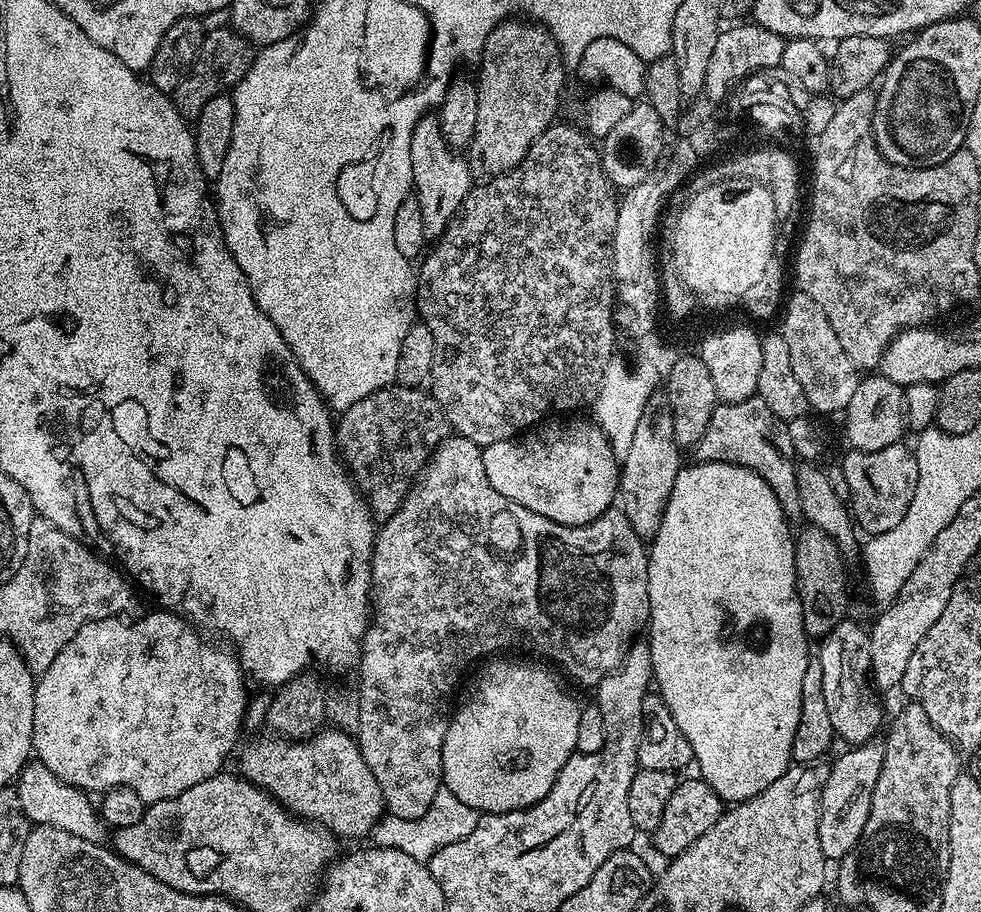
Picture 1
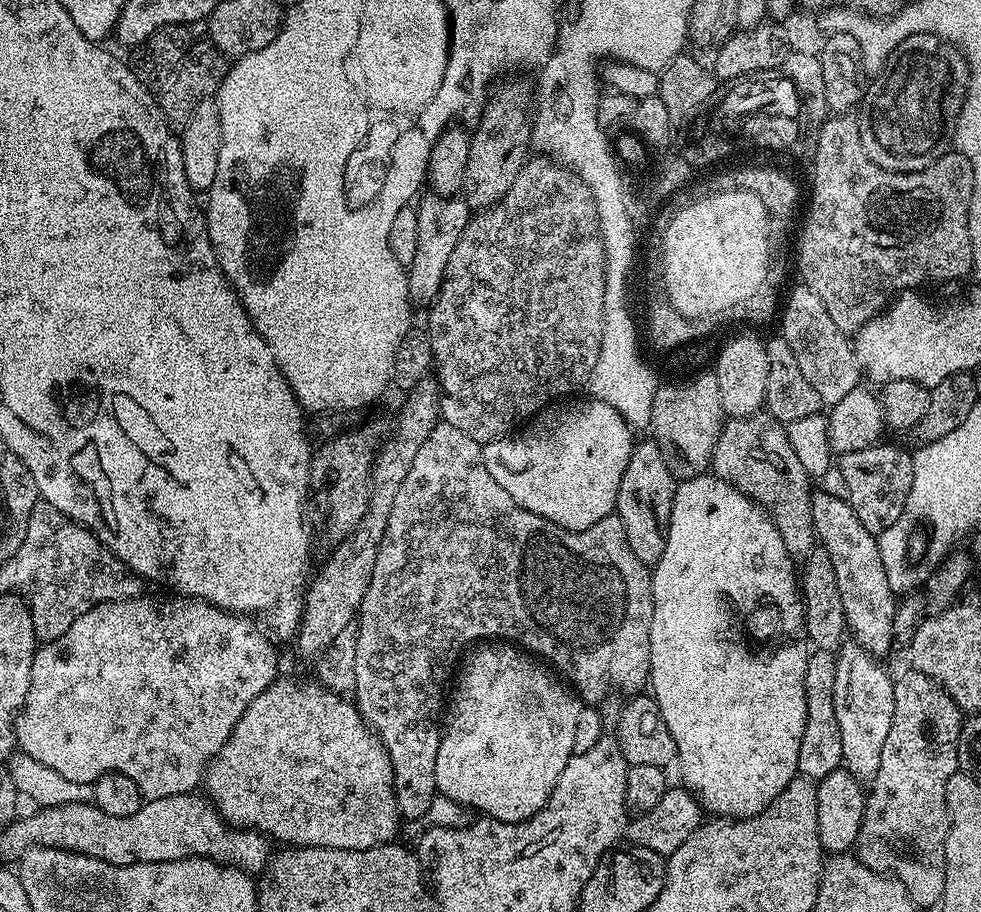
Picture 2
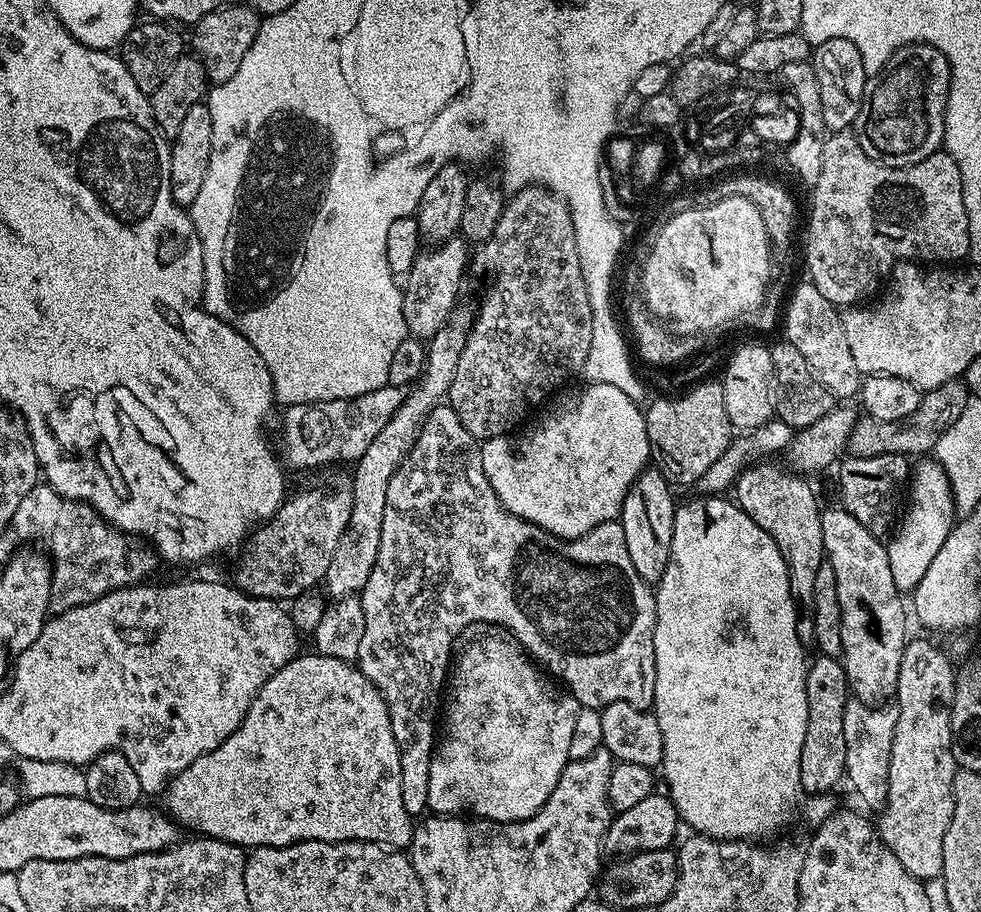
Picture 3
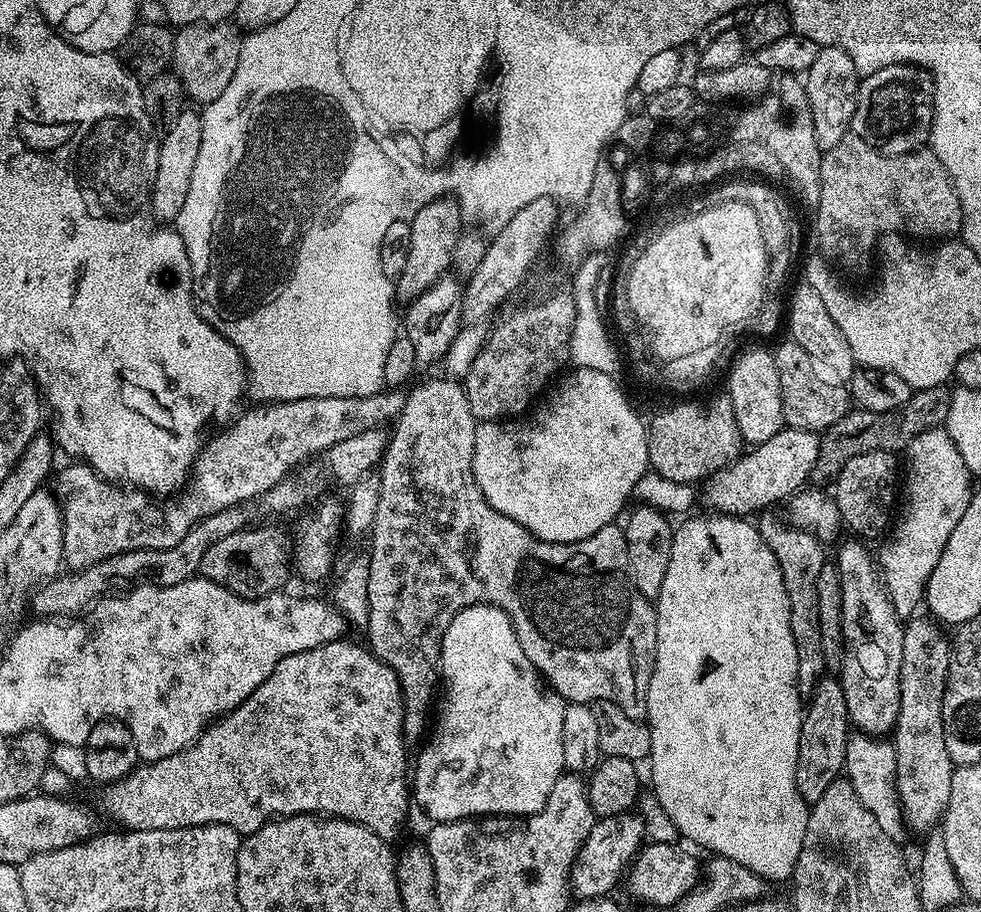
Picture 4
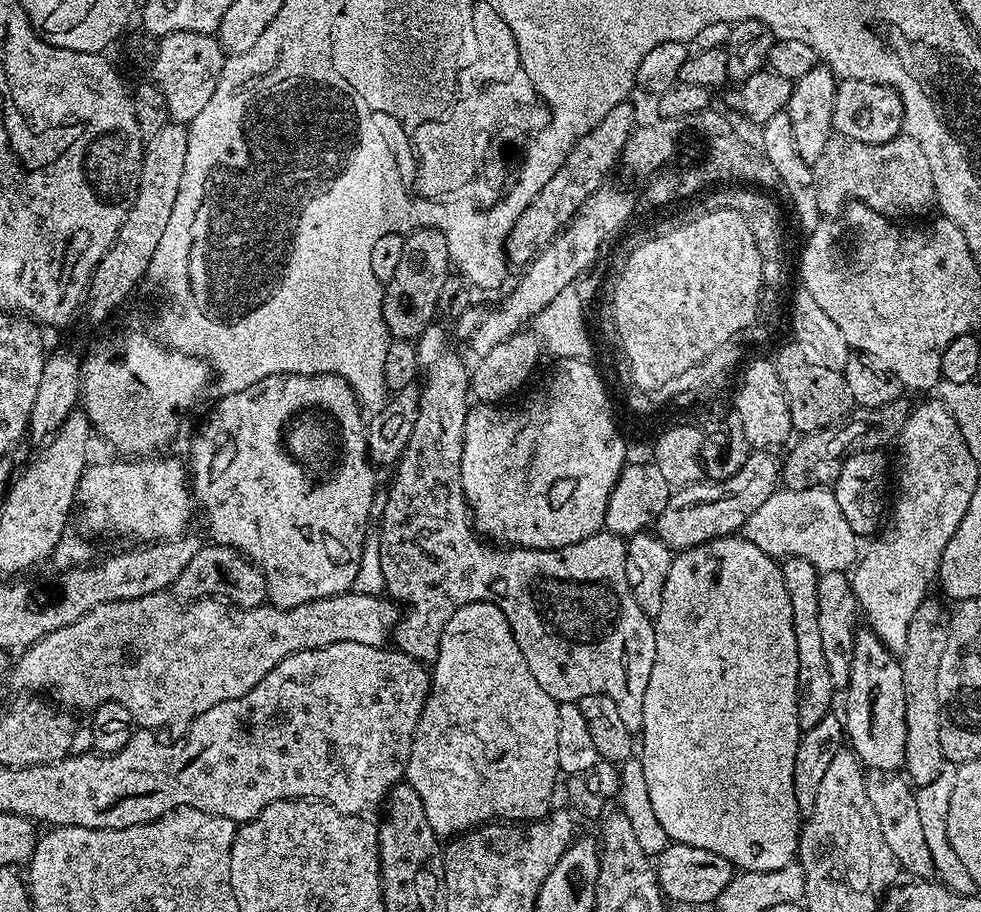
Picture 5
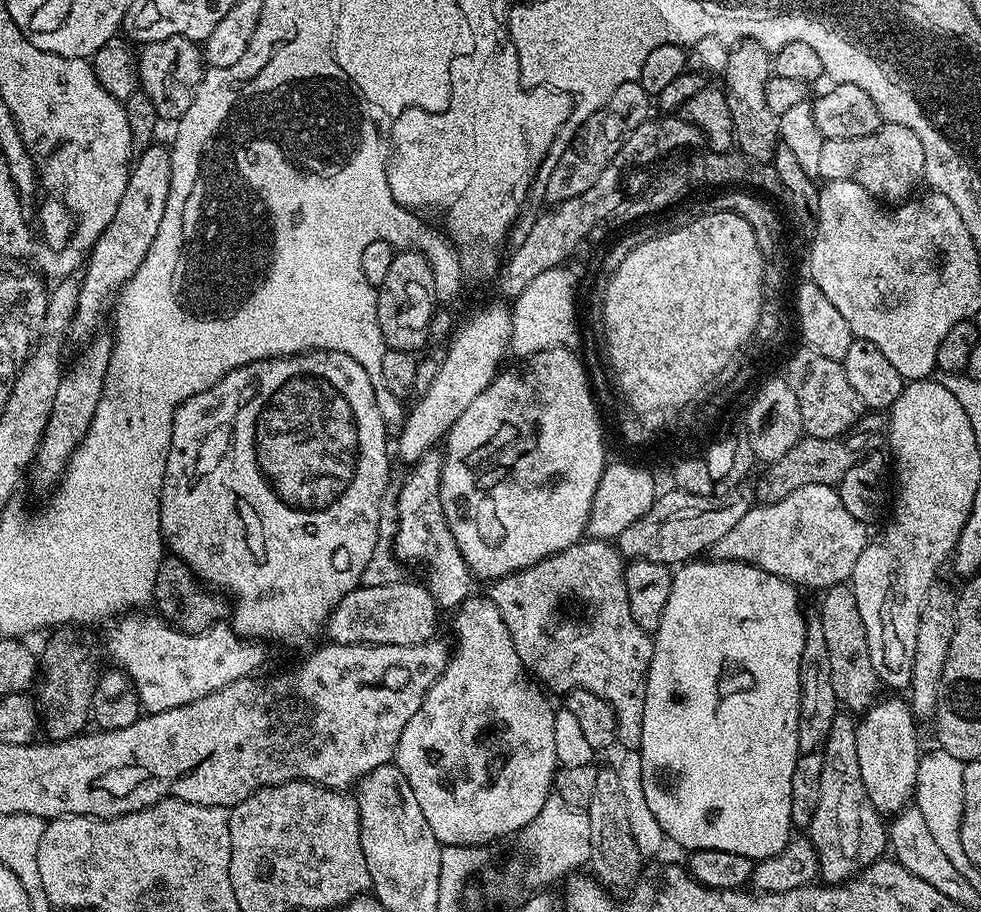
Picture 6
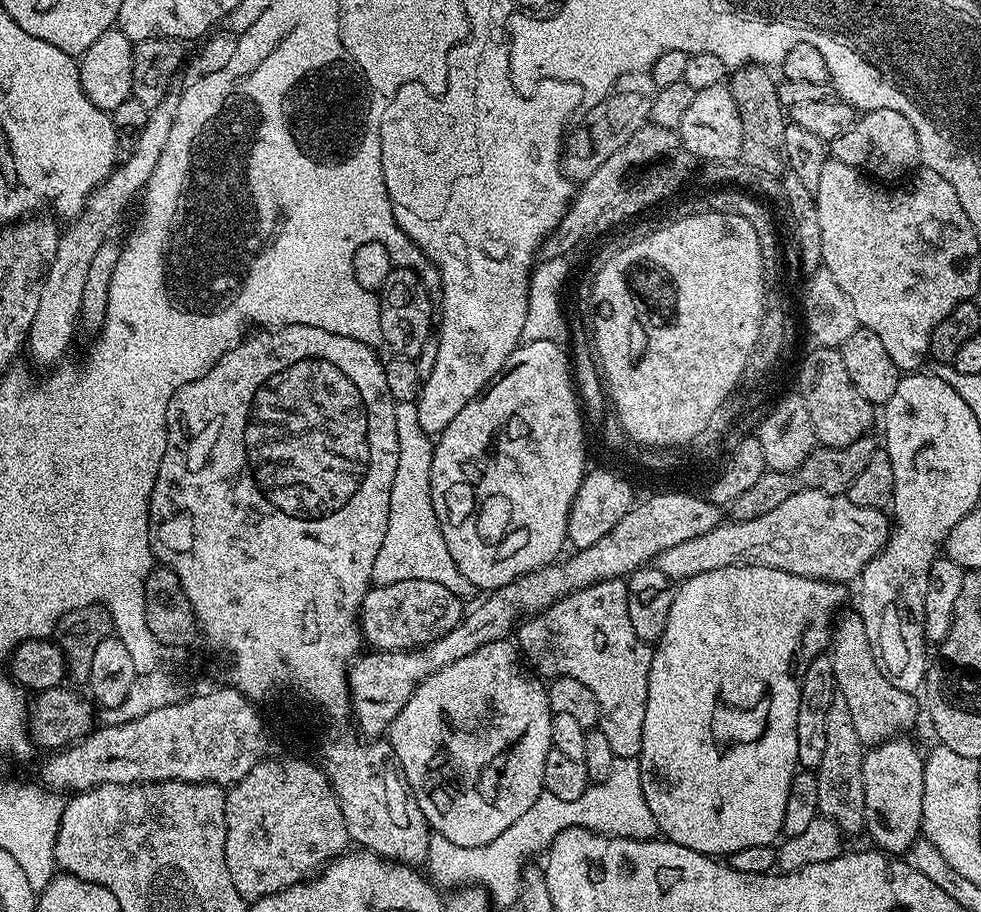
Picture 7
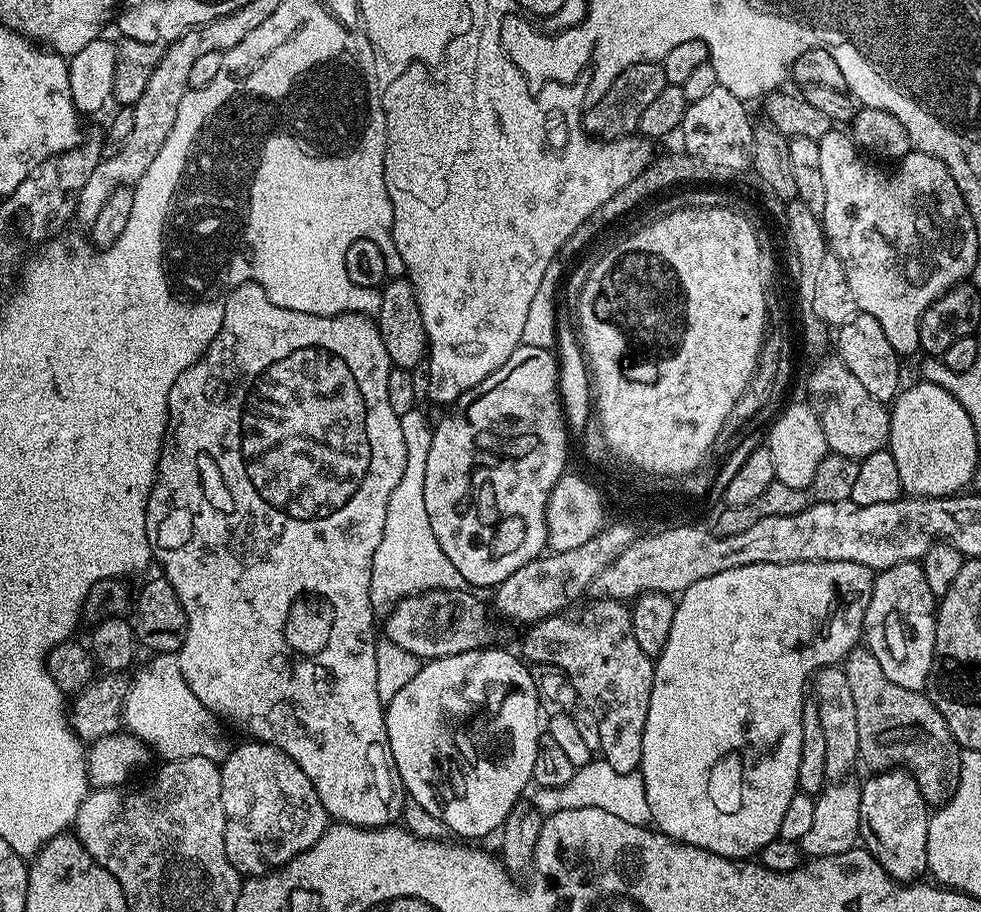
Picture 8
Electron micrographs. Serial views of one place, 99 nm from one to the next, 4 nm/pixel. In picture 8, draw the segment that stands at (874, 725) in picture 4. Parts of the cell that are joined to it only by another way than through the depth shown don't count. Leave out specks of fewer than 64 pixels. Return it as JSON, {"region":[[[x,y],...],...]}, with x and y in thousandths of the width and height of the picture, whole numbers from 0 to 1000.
{"region":[[[907,842],[904,846],[886,850],[885,856],[877,860],[877,921],[889,940],[897,946],[899,954],[907,958],[907,963],[918,967],[934,967],[938,959],[946,956],[944,941],[944,919],[946,918],[946,896],[948,883],[942,876],[940,866],[936,866],[936,857],[927,846],[919,842]]]}

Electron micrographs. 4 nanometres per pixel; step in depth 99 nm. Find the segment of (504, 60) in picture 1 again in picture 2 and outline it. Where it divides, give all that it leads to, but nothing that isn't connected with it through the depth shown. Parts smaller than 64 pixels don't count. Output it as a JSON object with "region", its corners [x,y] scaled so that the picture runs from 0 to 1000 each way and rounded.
{"region":[[[513,88],[501,98],[502,106],[493,114],[493,124],[485,136],[485,145],[483,140],[480,146],[471,218],[481,230],[492,230],[507,224],[516,213],[516,208],[524,204],[524,195],[528,195],[532,182],[540,173],[544,130],[543,89]]]}

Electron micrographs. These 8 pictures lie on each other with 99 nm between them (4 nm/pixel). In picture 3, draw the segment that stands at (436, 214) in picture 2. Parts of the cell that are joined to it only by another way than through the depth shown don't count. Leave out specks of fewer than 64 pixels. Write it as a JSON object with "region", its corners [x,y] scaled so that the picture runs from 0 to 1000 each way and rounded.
{"region":[[[469,257],[459,260],[458,263],[448,264],[448,266],[445,266],[443,270],[437,272],[440,272],[437,274],[437,276],[436,273],[429,275],[428,280],[425,281],[424,286],[422,287],[422,292],[419,294],[418,297],[416,297],[416,302],[414,304],[414,310],[416,310],[416,313],[414,310],[411,313],[410,336],[408,337],[408,345],[410,348],[410,353],[412,356],[414,356],[414,359],[416,359],[416,368],[425,373],[431,373],[433,375],[439,373],[440,367],[442,367],[446,363],[446,361],[449,361],[450,357],[457,354],[457,345],[460,344],[460,342],[464,339],[467,332],[467,326],[465,326],[465,323],[467,323],[469,320],[469,309],[473,305],[473,294],[475,298],[475,293],[478,291],[479,287],[479,276],[477,281],[477,273],[479,273],[478,269],[475,266],[474,262]]]}

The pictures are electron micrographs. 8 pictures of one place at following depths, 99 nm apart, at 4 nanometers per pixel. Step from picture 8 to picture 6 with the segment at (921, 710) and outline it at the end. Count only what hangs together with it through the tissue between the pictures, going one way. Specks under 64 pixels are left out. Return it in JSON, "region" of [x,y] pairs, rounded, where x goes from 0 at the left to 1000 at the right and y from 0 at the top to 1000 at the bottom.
{"region":[[[867,639],[851,640],[839,646],[834,674],[838,682],[838,695],[842,698],[842,709],[846,717],[846,745],[850,747],[850,761],[857,773],[860,772],[865,782],[877,783],[886,776],[894,766],[895,747],[893,736],[887,726],[885,705],[883,704],[883,686],[879,686],[879,673],[875,673],[875,659],[871,656]]]}

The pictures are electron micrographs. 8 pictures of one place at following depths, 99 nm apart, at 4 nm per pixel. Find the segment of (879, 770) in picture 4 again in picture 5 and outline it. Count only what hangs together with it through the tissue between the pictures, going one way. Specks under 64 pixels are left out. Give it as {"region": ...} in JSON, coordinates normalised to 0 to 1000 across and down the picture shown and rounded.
{"region":[[[893,849],[885,855],[885,870],[887,879],[891,879],[891,893],[895,893],[895,901],[899,905],[899,916],[903,918],[904,925],[911,941],[917,946],[918,953],[923,957],[927,956],[930,963],[946,963],[951,959],[950,941],[948,939],[948,927],[944,923],[944,918],[940,911],[940,900],[936,893],[936,879],[931,861],[925,850],[922,849]]]}

